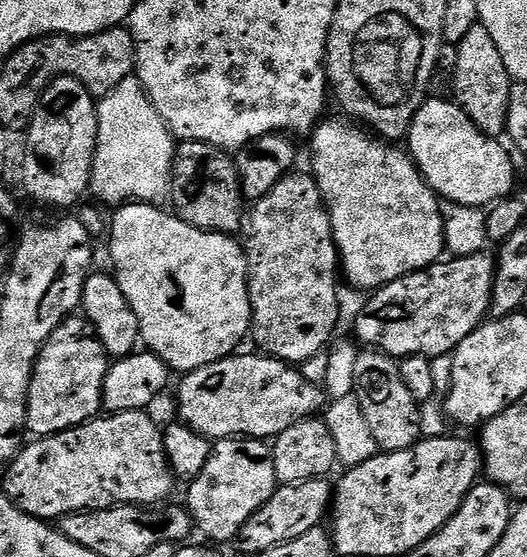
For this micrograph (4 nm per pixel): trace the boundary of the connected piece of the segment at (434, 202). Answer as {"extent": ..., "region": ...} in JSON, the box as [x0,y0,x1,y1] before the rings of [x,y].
{"extent":[310,117,446,292],"region":[[[343,117],[327,118],[310,135],[310,173],[316,180],[320,197],[323,198],[324,207],[328,209],[332,221],[332,238],[336,241],[343,277],[345,274],[360,290],[375,292],[394,280],[425,270],[428,266],[435,266],[446,254],[441,199],[428,187],[428,181],[420,175],[420,169],[412,161],[411,154],[401,147],[400,151],[396,147],[399,145],[381,140]]]}

